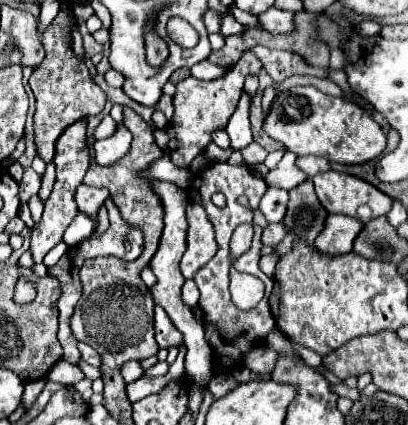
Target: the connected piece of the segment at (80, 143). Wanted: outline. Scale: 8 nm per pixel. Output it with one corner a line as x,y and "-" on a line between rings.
79,120
77,124
71,124
63,134
61,140
57,140
57,156
55,156
55,166
57,166
57,180
53,186
51,196
45,202
45,210
41,220
31,228
30,246
31,256
34,262
43,262
47,252
61,242
65,228
69,226
69,222
75,218
77,214
77,204
75,204
75,188
83,182
85,172
89,168
89,148
85,144
87,138
87,120

